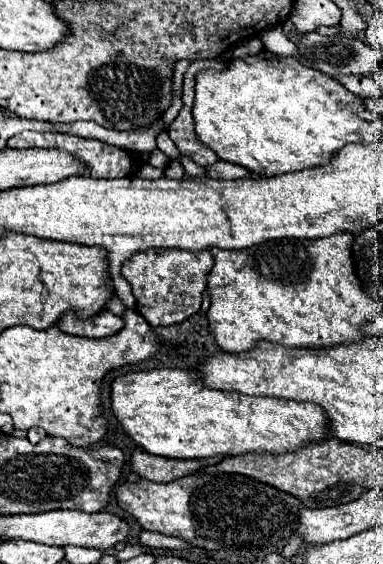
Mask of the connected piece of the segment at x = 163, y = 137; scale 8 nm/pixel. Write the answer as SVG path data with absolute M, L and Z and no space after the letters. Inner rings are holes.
M161 132L161 134L157 136L157 148L159 148L161 152L165 152L171 160L181 160L181 152L179 152L179 148L169 140L167 132Z

